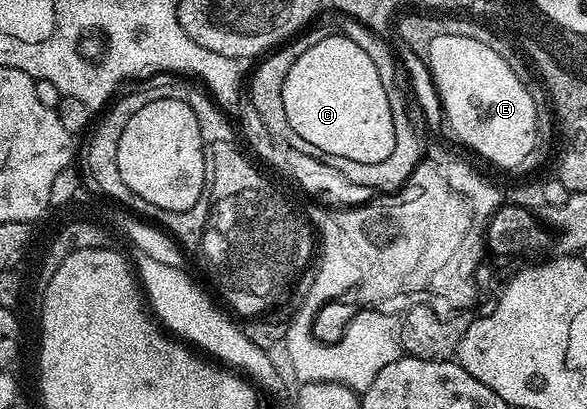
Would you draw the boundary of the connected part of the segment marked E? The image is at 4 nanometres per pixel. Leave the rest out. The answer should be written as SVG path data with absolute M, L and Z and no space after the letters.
M435 37L431 41L427 62L429 71L433 75L434 85L437 86L438 97L441 100L441 106L444 108L448 119L447 127L451 132L458 135L460 142L473 143L477 151L482 151L484 155L489 155L486 164L493 161L496 163L518 163L521 155L529 152L529 147L539 137L537 131L537 107L538 100L528 87L508 69L499 68L498 48L482 45L480 41L475 41L471 37Z

